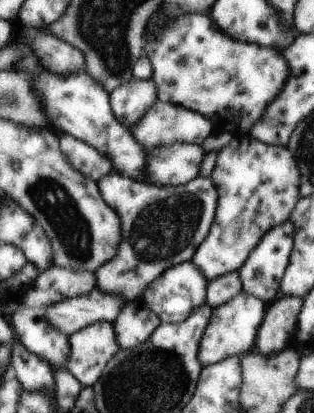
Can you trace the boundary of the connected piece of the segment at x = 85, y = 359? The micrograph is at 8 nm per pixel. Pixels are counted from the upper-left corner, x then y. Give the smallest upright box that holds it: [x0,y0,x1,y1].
[68,323,118,387]

